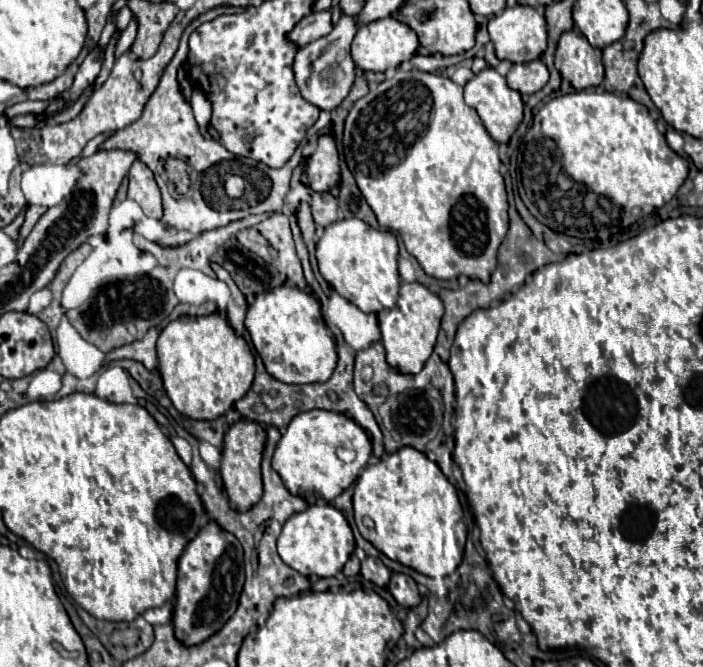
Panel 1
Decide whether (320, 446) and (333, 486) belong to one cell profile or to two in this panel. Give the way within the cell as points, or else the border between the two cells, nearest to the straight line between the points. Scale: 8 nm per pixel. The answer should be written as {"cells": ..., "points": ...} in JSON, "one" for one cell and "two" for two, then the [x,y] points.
{"cells":"one","points":[[331,481]]}

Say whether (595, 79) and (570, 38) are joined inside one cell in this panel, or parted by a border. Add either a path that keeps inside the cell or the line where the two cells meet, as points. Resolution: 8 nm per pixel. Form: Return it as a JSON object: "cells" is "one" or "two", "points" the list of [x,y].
{"cells":"one","points":[[590,52]]}

